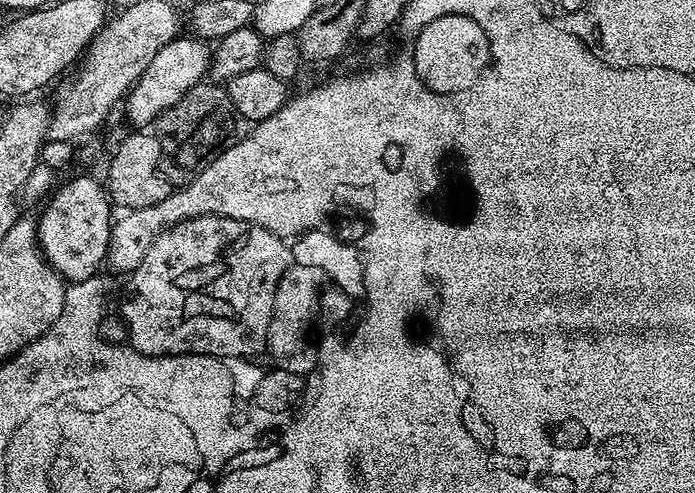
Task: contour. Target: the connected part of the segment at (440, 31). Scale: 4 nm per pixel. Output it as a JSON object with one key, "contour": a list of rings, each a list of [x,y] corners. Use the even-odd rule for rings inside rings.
{"contour":[[[450,14],[434,18],[434,22],[415,33],[414,40],[416,45],[412,48],[410,59],[416,67],[416,76],[437,94],[451,94],[469,88],[478,77],[483,76],[484,67],[490,62],[488,39],[482,26],[465,16]]]}

